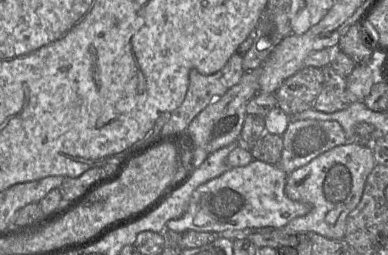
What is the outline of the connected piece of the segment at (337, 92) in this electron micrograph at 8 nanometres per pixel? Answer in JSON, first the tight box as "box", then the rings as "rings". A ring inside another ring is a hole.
{"box":[312,65,351,113],"rings":[[[330,65],[324,66],[322,72],[324,77],[322,89],[312,108],[324,113],[333,113],[347,108],[351,101],[346,90],[346,78],[340,76]]]}

